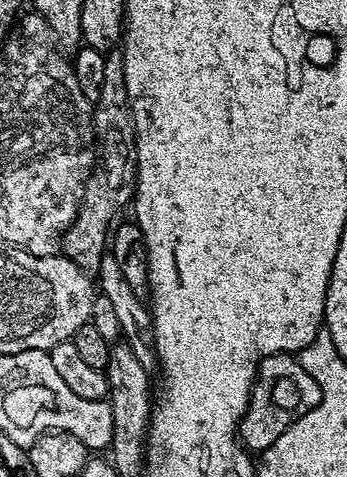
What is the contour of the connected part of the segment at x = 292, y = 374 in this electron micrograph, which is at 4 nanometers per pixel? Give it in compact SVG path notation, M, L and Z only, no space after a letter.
M291 353L266 355L259 363L255 383L251 386L251 396L247 401L247 411L239 422L237 438L251 453L262 453L289 429L289 425L305 413L313 410L321 401L321 389L305 369L301 369L298 358Z

